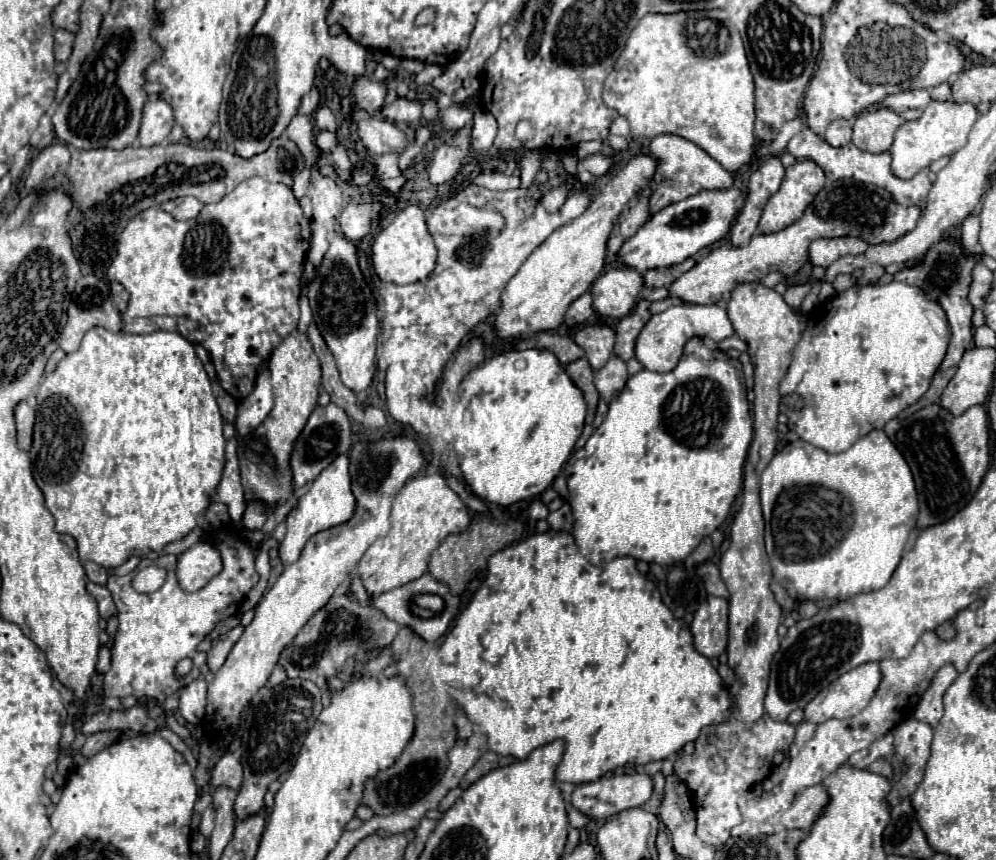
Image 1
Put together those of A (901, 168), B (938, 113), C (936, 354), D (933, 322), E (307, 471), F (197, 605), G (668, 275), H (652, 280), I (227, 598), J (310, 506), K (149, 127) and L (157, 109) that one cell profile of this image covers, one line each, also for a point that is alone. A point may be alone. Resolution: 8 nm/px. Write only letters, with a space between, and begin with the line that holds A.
A B
C D
E
F I
G H
J
K L

